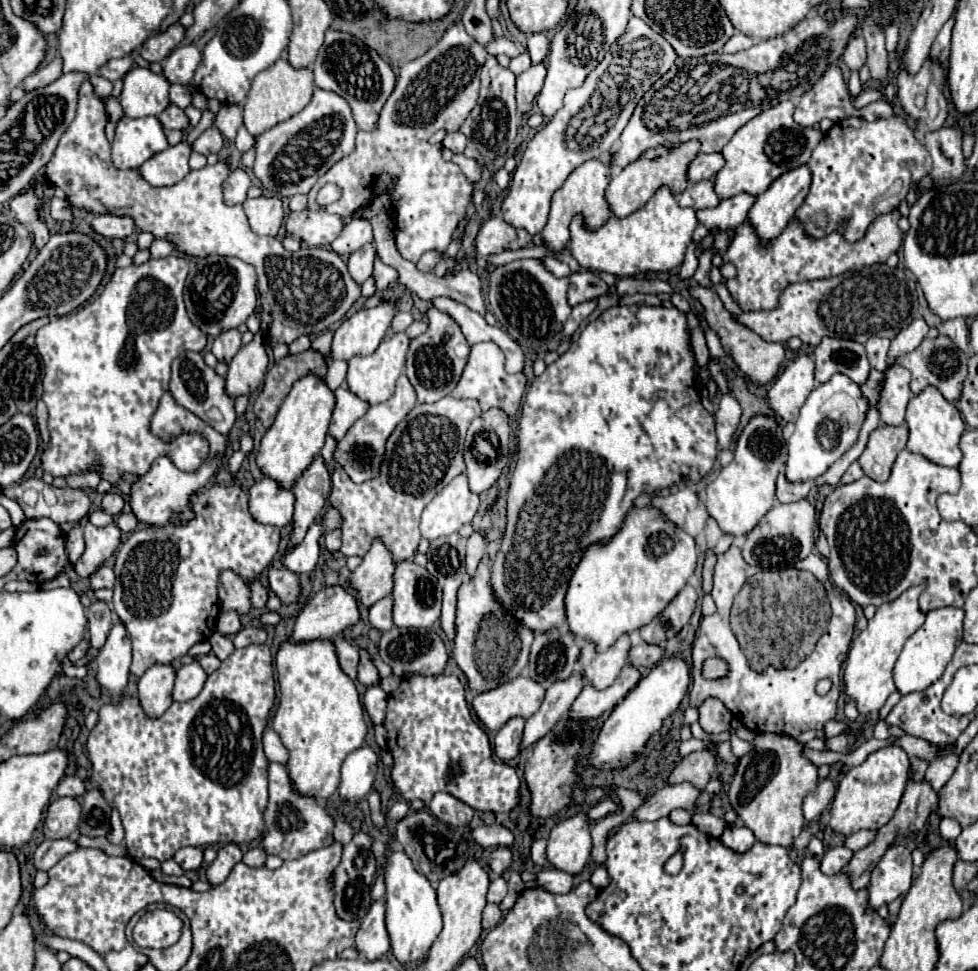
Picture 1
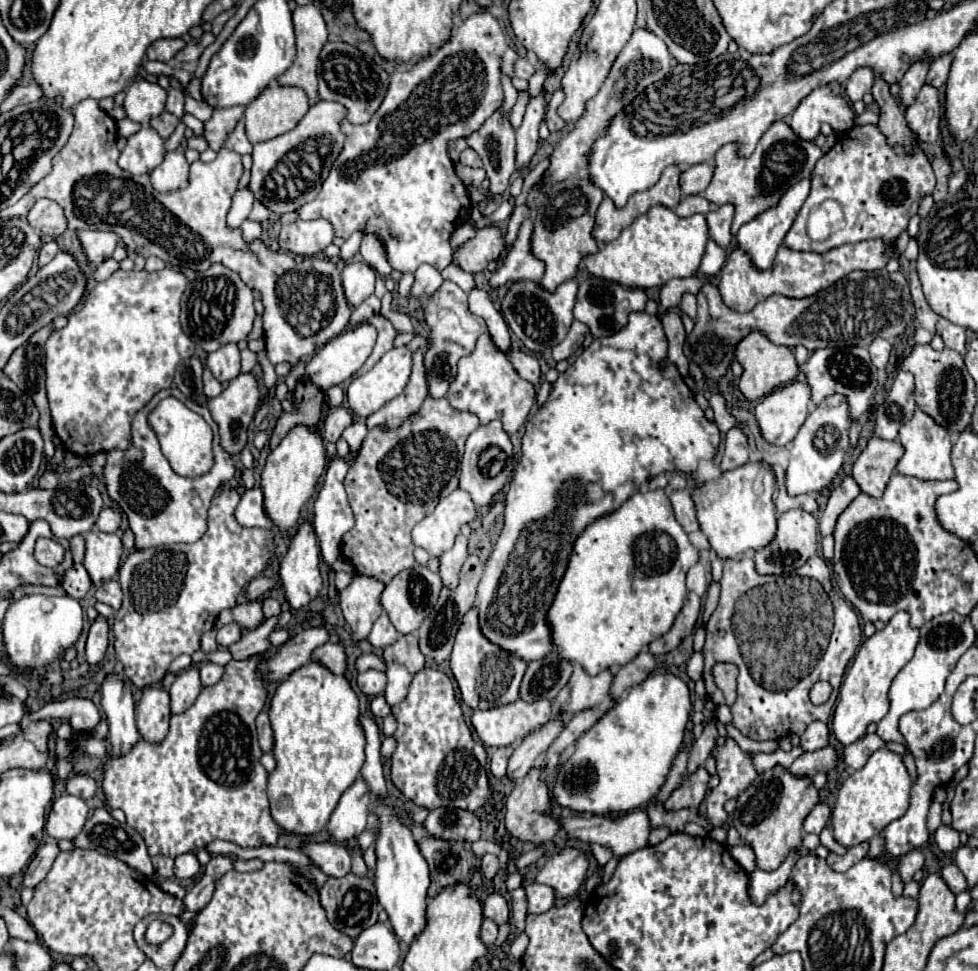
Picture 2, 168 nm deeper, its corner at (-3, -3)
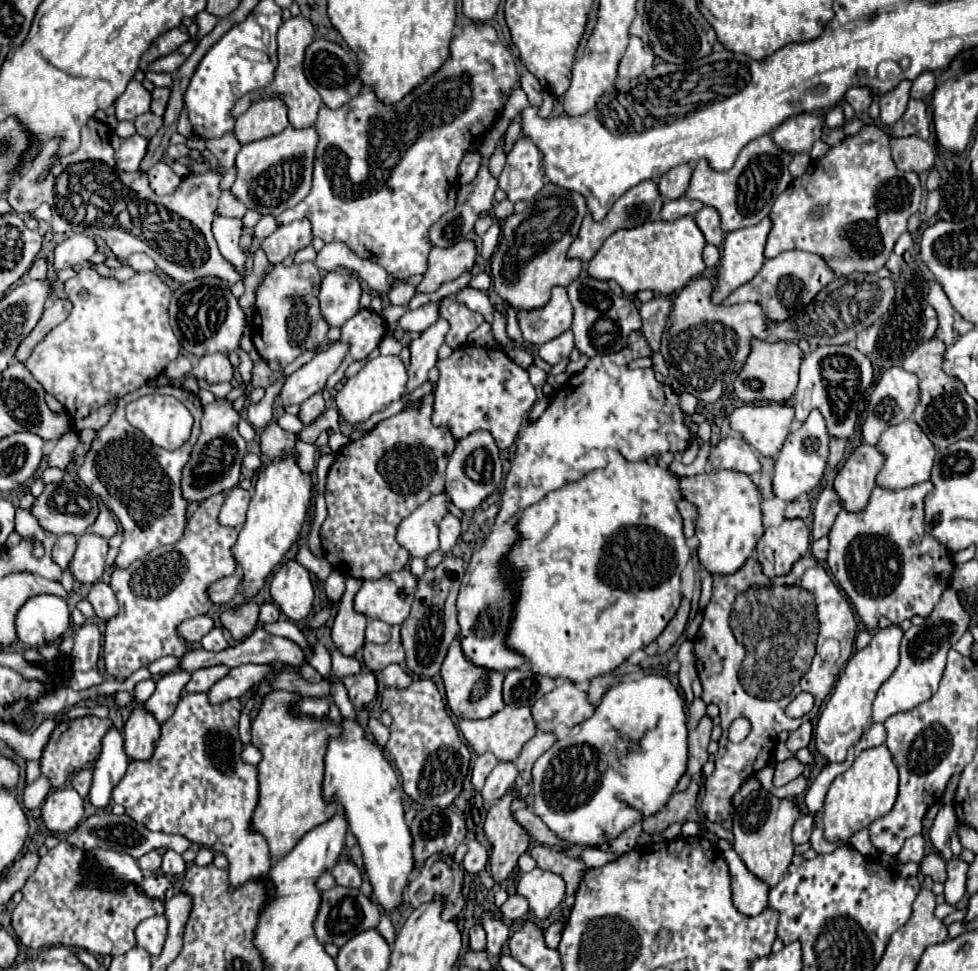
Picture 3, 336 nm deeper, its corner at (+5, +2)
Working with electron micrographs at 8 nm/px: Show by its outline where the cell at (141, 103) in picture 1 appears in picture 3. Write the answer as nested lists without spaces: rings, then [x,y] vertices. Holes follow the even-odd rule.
[[[135,78],[129,82],[127,90],[115,100],[115,116],[117,120],[135,120],[137,116],[149,112],[151,92],[143,88]]]

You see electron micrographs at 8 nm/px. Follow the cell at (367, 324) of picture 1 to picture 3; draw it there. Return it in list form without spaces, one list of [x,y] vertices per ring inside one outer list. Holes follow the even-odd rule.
[[[335,342],[327,350],[321,350],[313,356],[311,362],[303,364],[297,372],[293,372],[283,388],[281,388],[281,402],[283,404],[303,404],[309,396],[321,392],[325,388],[327,378],[341,366],[349,344]]]

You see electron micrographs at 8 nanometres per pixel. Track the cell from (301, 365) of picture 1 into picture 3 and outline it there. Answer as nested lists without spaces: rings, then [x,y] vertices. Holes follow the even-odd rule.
[[[269,424],[261,434],[261,452],[271,460],[295,446],[295,434],[283,430],[279,424]]]

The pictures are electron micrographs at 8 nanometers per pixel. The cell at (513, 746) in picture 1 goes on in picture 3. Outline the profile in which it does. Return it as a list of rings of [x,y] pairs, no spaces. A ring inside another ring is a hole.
[[[491,752],[477,756],[475,766],[473,766],[473,776],[471,776],[471,782],[473,782],[475,790],[481,790],[481,788],[483,788],[485,778],[487,778],[487,774],[495,768],[495,764],[497,764],[497,758],[495,758]]]

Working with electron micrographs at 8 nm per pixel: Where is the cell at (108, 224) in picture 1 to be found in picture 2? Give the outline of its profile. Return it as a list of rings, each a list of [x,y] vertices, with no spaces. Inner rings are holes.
[[[87,229],[87,231],[79,231],[77,233],[81,247],[87,255],[89,265],[97,267],[99,263],[103,263],[107,257],[111,257],[111,253],[117,247],[117,235],[111,231],[99,231],[99,229]]]

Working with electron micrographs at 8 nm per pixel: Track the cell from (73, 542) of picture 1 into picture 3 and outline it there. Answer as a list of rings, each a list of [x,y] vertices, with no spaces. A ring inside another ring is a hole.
[[[63,534],[57,538],[57,544],[53,548],[53,560],[61,568],[67,568],[71,564],[73,554],[75,554],[75,544],[77,544],[77,538],[73,534]]]

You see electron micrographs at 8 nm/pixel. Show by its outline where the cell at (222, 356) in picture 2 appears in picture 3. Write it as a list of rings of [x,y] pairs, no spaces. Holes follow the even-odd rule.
[[[215,352],[201,356],[191,374],[207,382],[229,382],[233,378],[233,366],[223,352]]]

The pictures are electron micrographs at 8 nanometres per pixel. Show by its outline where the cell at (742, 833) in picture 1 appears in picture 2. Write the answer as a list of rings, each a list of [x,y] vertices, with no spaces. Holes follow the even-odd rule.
[[[737,845],[737,847],[731,847],[729,853],[747,873],[751,873],[751,871],[757,869],[757,865],[755,865],[755,855],[753,855],[751,847],[747,847],[747,845]]]

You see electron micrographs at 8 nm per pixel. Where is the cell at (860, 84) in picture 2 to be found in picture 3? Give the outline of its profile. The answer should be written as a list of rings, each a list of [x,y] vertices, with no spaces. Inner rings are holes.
[[[851,86],[845,94],[845,100],[853,106],[853,110],[859,112],[867,112],[869,104],[871,104],[871,92],[865,86]]]

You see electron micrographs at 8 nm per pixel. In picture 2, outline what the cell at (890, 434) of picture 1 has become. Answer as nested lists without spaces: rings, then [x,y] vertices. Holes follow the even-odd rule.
[[[871,437],[867,447],[861,451],[857,461],[853,463],[851,477],[857,481],[863,493],[871,497],[881,497],[901,457],[903,457],[901,443]]]

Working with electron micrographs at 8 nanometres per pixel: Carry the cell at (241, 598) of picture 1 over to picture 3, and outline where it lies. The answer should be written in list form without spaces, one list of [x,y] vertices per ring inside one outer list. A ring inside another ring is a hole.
[[[245,602],[241,606],[223,610],[219,620],[235,640],[243,640],[243,636],[249,636],[255,630],[257,616],[259,616],[259,606],[255,602]]]

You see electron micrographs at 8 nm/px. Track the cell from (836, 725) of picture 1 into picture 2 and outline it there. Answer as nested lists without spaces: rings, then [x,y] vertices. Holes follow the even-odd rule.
[[[813,721],[805,733],[801,735],[801,749],[803,751],[817,751],[829,743],[829,727],[827,723]]]

